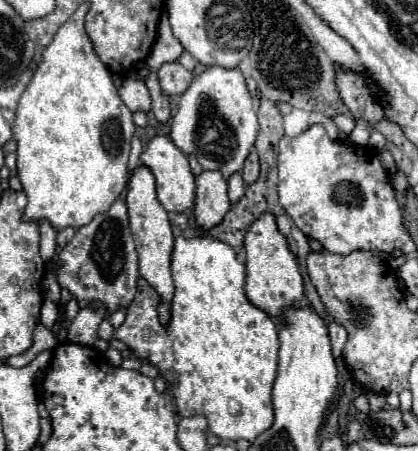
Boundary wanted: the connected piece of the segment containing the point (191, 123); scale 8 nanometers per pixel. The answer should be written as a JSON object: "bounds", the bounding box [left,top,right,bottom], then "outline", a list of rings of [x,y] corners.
{"bounds":[170,67,258,181],"outline":[[[208,67],[202,75],[194,77],[190,87],[178,97],[178,111],[172,117],[170,137],[184,155],[194,155],[204,171],[218,169],[222,173],[222,177],[228,181],[234,173],[242,171],[244,161],[256,141],[256,133],[258,133],[258,121],[256,121],[256,113],[252,109],[252,95],[248,93],[248,89],[244,85],[244,77],[242,77],[240,69]]]}

